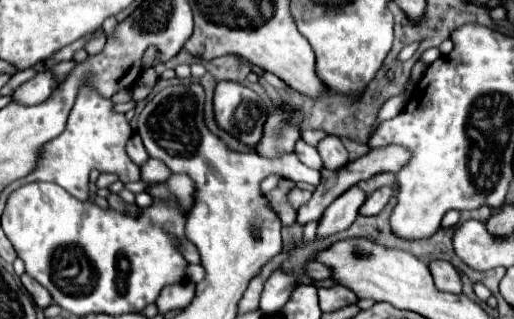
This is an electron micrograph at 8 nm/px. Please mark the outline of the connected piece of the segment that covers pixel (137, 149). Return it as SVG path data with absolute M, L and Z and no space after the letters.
M133 133L133 135L131 135L131 139L127 141L127 155L129 155L129 157L131 157L131 161L135 161L135 165L139 165L139 167L149 159L147 151L143 149L141 137L139 137L137 133Z

